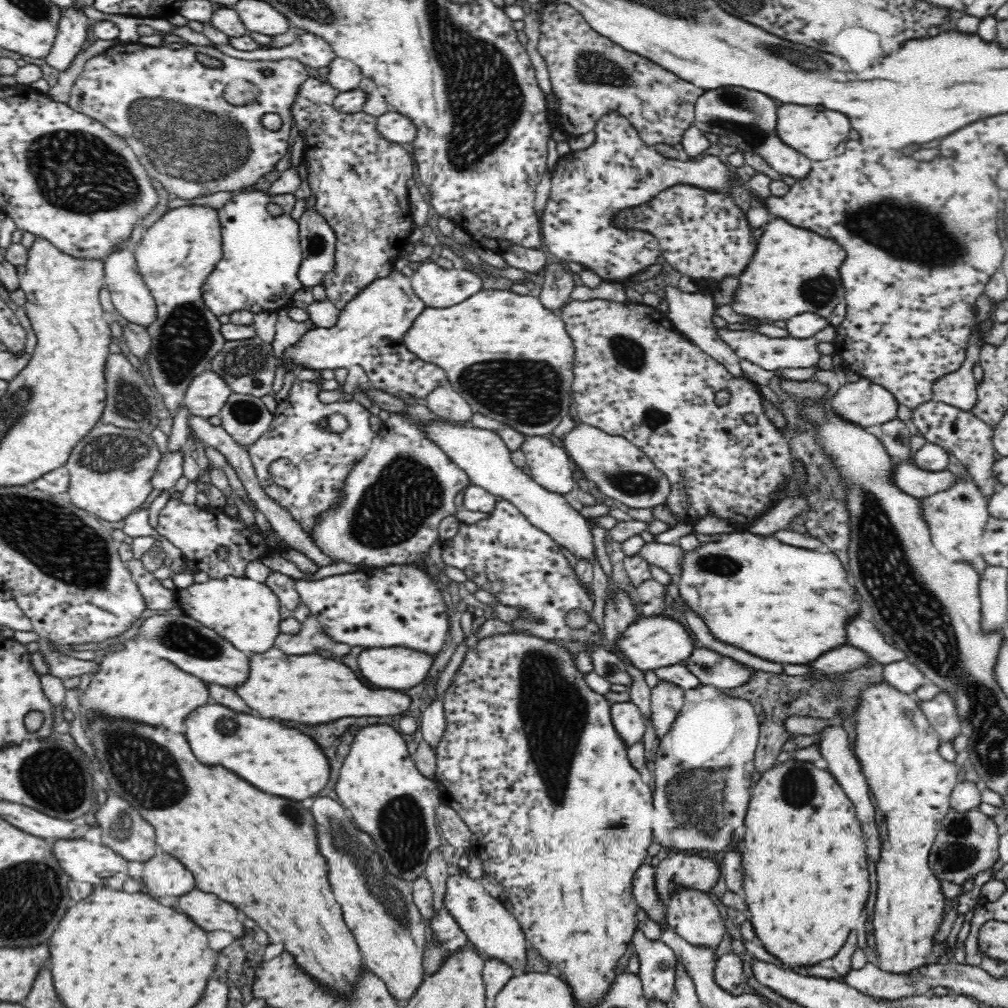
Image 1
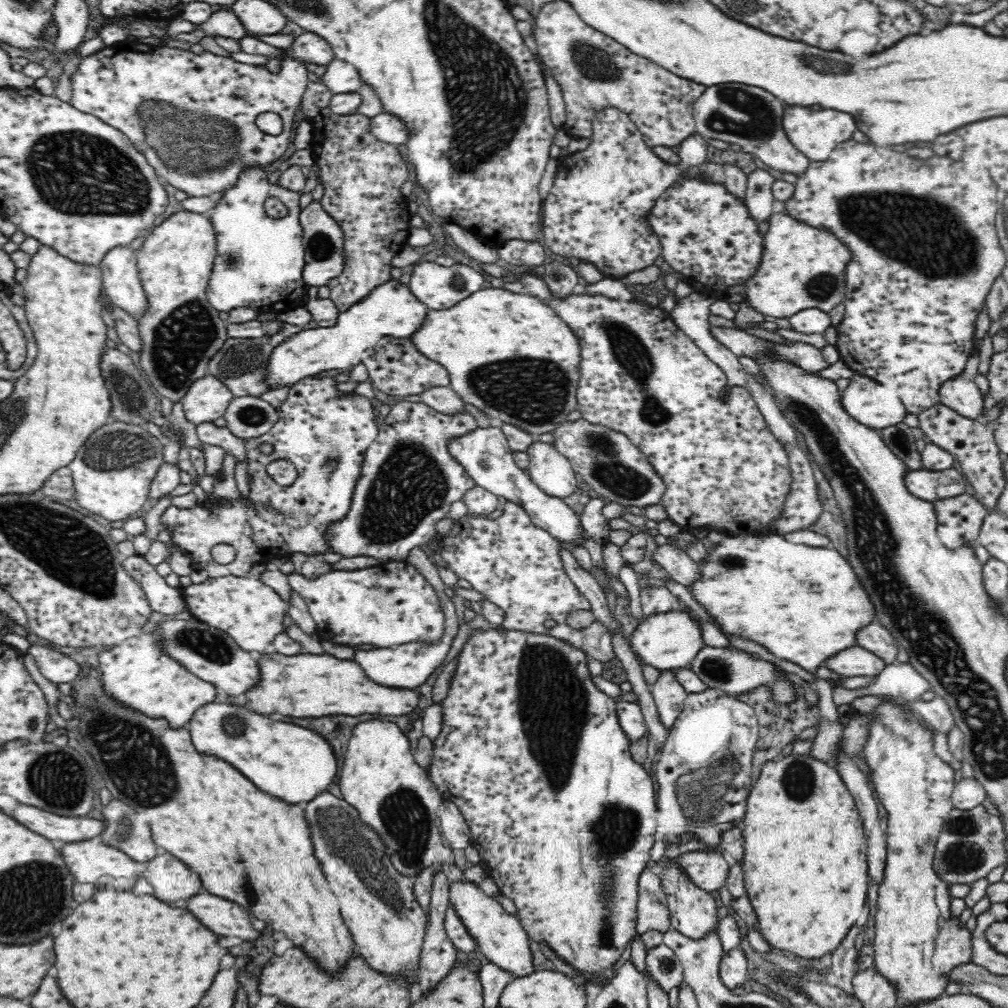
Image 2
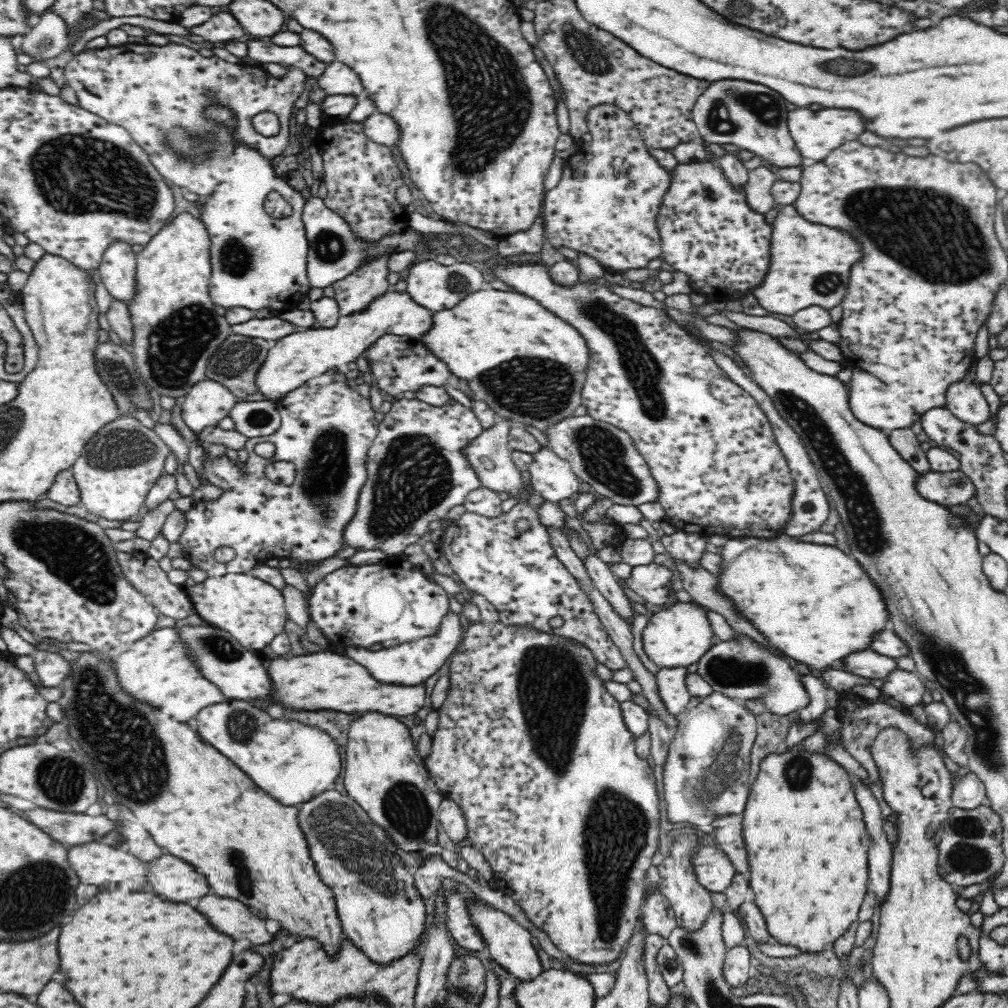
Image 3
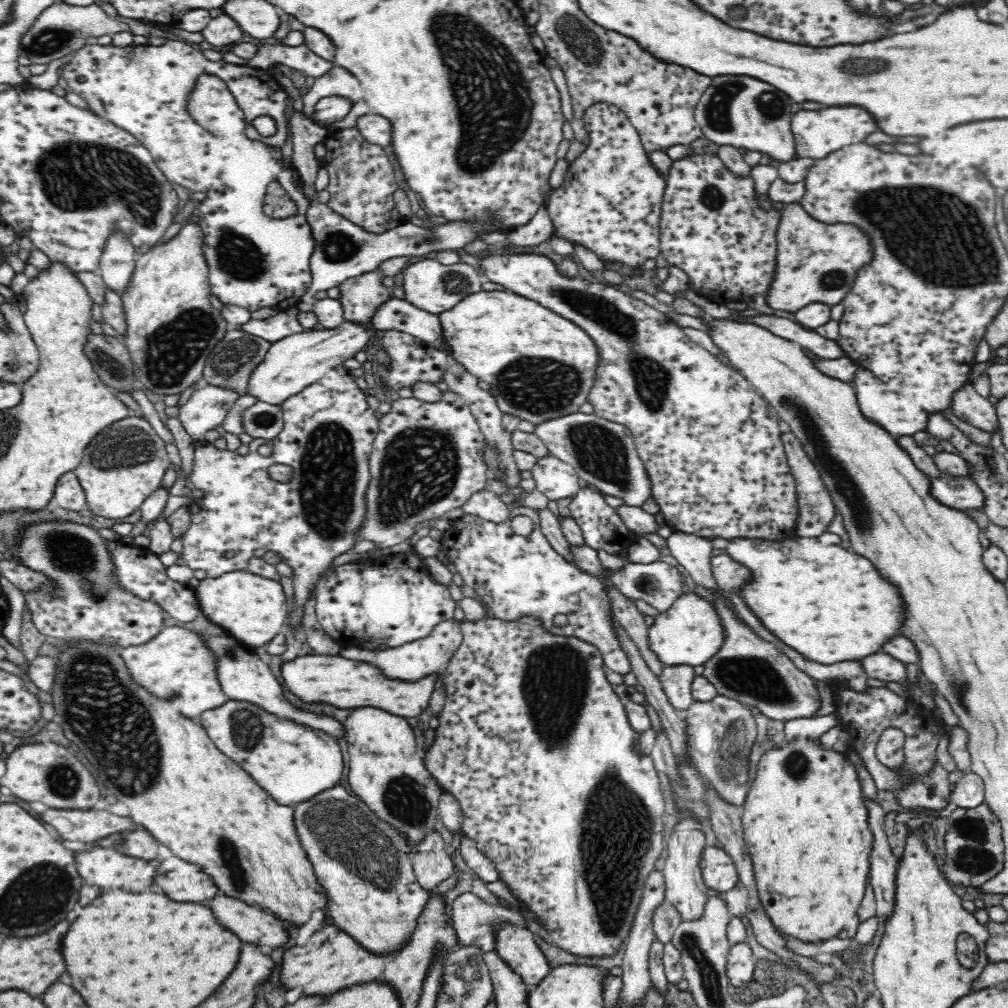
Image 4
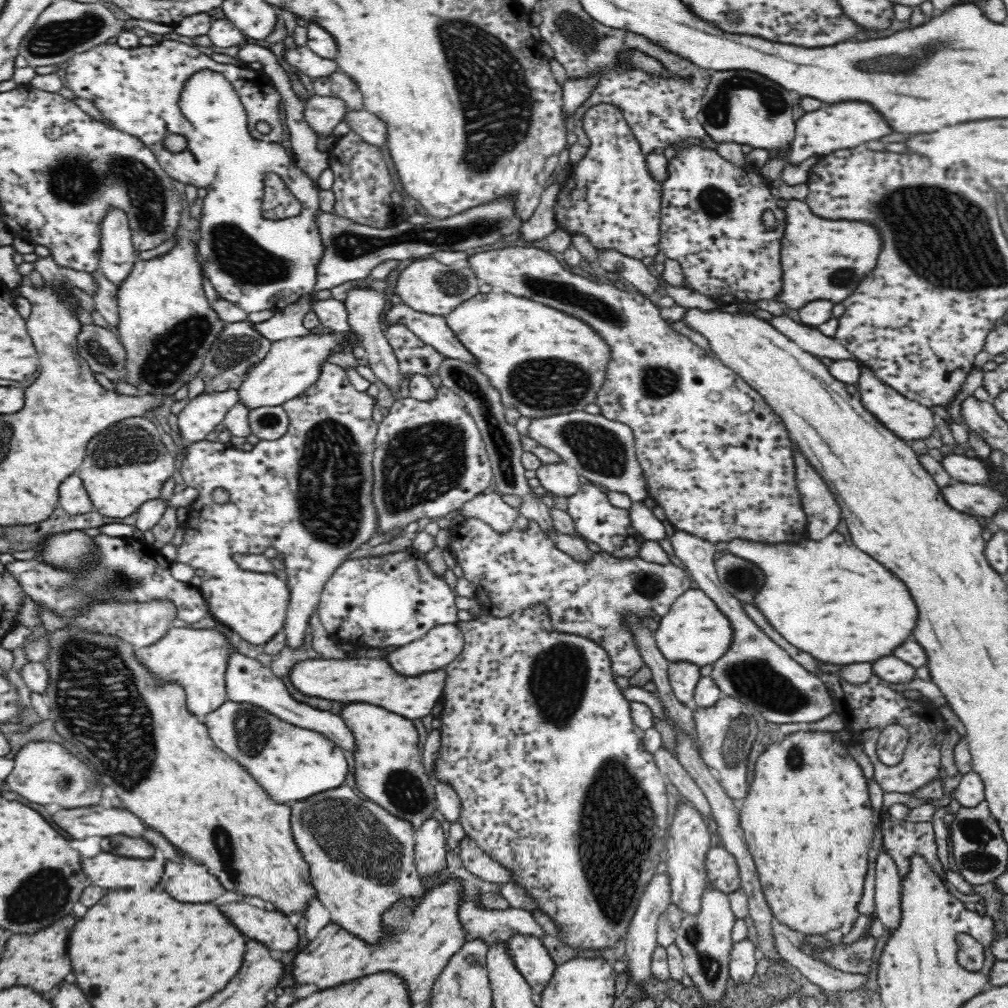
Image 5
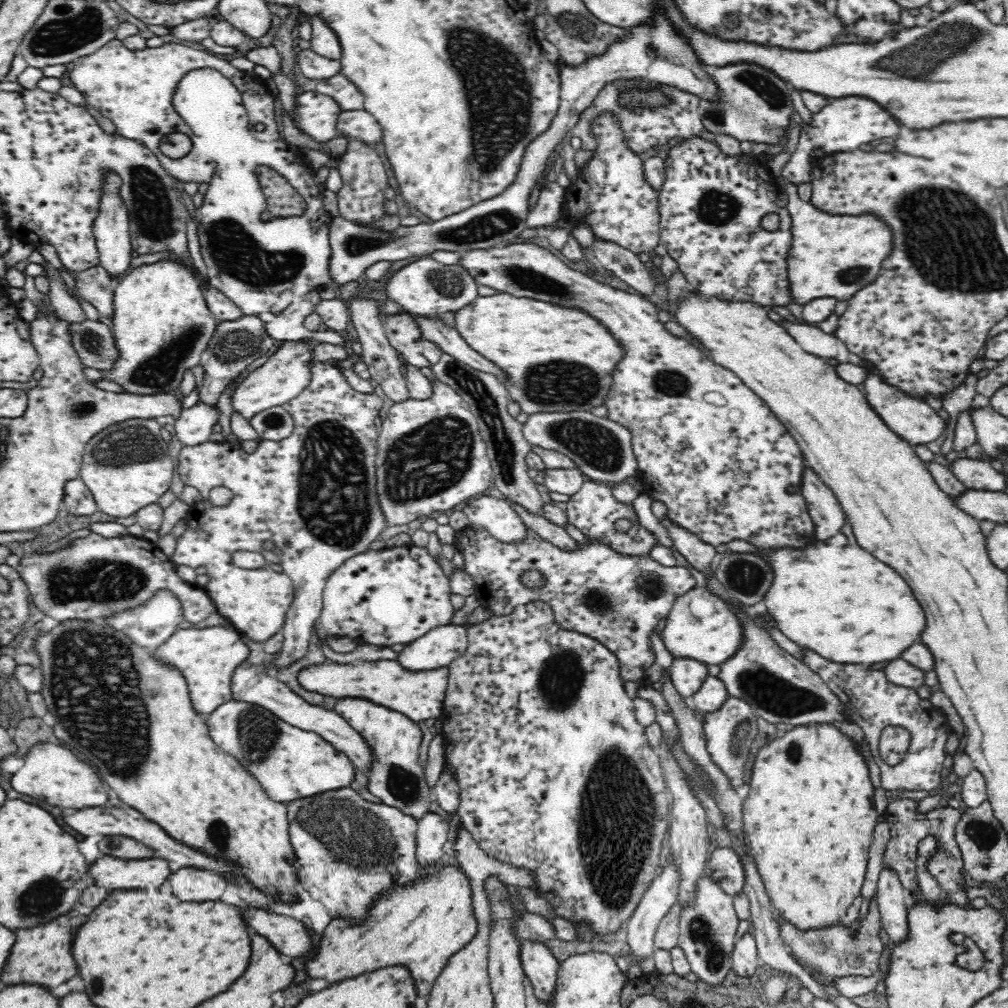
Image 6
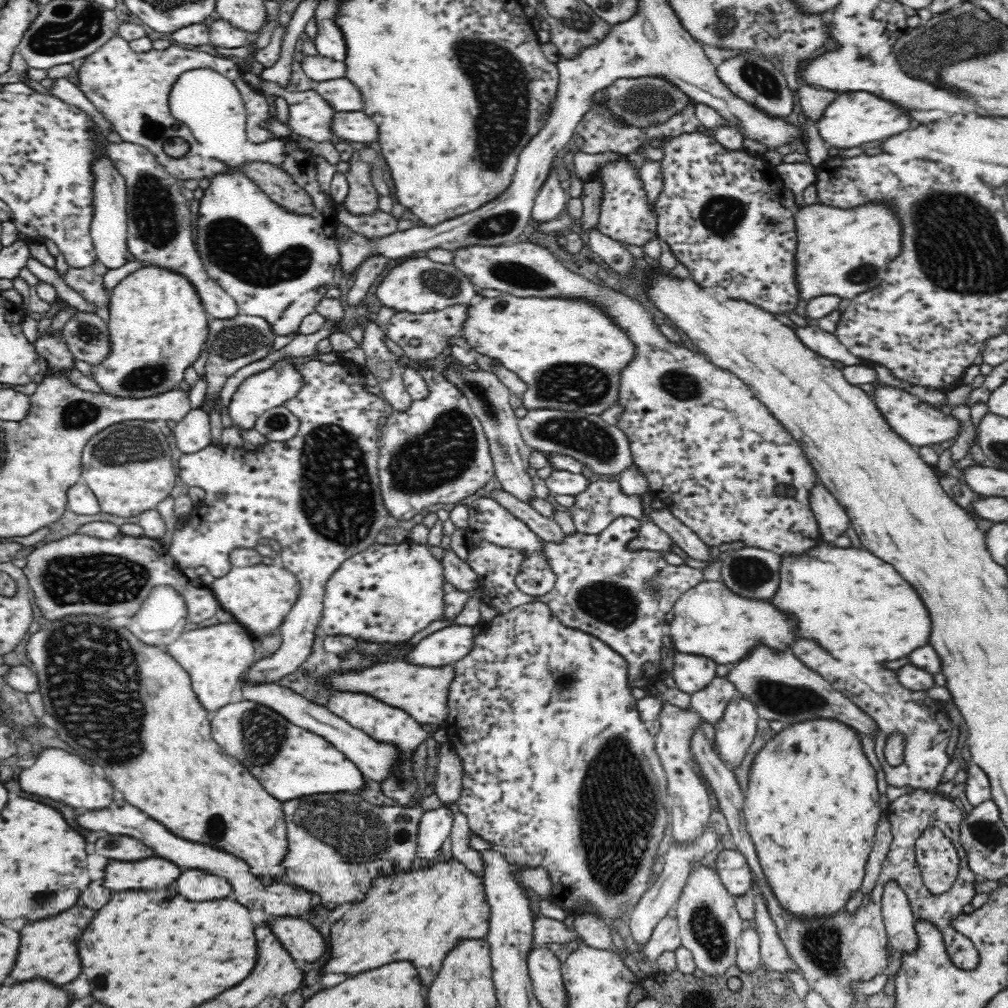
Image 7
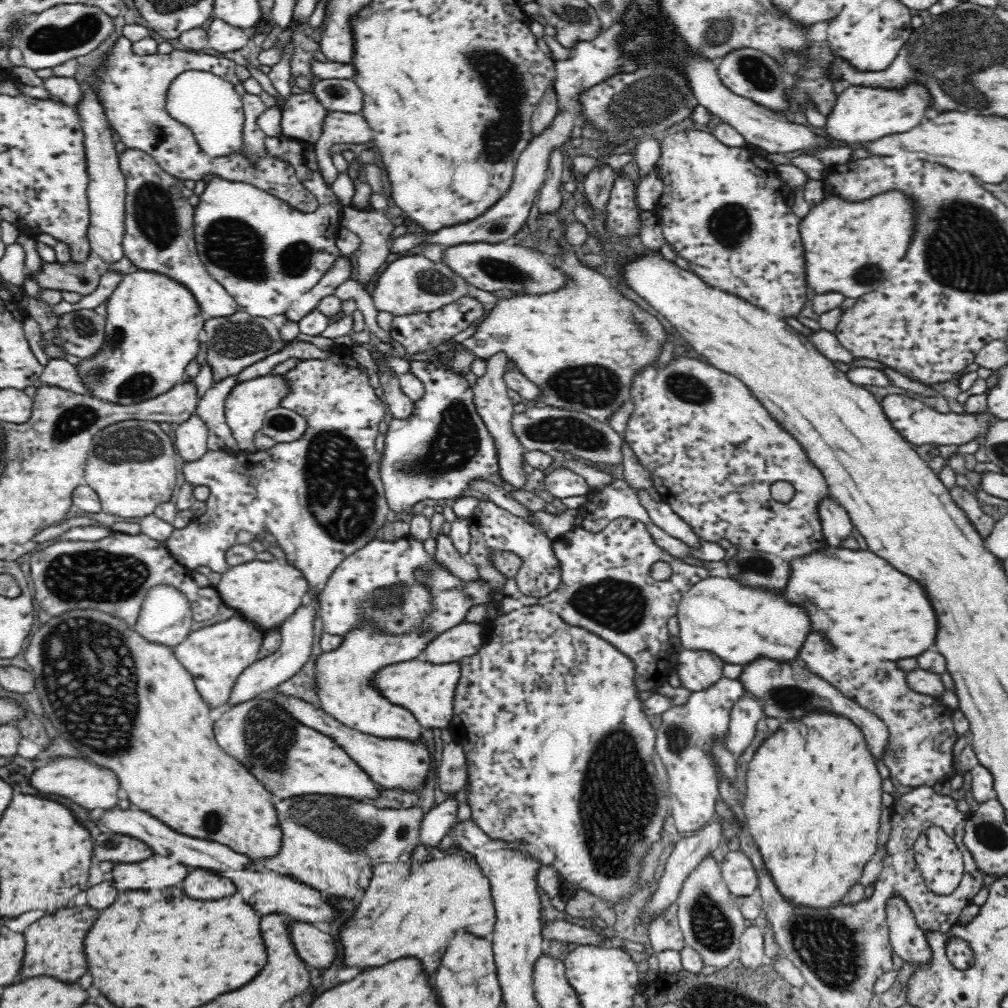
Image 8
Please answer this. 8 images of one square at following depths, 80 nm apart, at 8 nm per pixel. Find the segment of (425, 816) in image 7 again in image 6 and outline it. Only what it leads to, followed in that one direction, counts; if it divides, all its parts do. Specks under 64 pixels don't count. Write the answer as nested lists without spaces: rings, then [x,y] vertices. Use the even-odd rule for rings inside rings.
[[[432,812],[426,813],[417,822],[416,860],[420,867],[432,867],[442,858],[448,834],[448,822]]]

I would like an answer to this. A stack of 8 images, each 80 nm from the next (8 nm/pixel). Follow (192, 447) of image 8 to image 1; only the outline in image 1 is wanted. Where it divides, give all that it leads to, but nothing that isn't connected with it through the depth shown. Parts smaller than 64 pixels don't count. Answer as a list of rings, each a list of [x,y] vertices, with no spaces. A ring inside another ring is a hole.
[[[211,368],[200,372],[190,383],[183,403],[190,410],[190,414],[205,419],[218,415],[221,406],[232,393],[227,382]]]

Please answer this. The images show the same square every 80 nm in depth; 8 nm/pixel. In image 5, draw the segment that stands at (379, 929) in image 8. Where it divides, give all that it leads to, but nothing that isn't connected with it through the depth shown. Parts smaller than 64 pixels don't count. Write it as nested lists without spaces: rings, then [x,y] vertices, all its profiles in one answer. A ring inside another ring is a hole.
[[[446,882],[426,891],[413,909],[412,902],[414,899],[402,899],[384,913],[383,925],[389,935],[379,945],[364,943],[336,923],[324,926],[316,938],[292,955],[290,974],[294,983],[316,984],[318,990],[326,990],[356,978],[390,972],[404,981],[412,1004],[430,998],[433,984],[450,956],[466,944],[464,929],[456,916],[462,904],[462,884]]]

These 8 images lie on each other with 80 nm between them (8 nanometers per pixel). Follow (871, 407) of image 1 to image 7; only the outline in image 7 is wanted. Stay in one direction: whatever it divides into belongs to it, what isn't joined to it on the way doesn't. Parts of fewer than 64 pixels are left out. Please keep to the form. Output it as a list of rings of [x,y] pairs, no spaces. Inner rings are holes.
[[[874,384],[874,387],[876,388],[872,396],[873,402],[879,408],[888,425],[915,448],[946,442],[946,440],[954,441],[956,438],[960,424],[952,415],[943,414],[937,408],[922,402],[917,396],[913,396],[900,388],[893,388],[885,384]]]

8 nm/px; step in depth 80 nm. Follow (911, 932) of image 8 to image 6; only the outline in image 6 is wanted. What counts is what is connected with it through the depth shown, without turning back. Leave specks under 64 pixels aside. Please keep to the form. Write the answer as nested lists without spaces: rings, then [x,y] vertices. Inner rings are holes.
[[[884,864],[874,899],[880,913],[882,929],[895,942],[906,940],[908,936],[906,904],[910,902],[909,891],[900,881],[896,871]]]

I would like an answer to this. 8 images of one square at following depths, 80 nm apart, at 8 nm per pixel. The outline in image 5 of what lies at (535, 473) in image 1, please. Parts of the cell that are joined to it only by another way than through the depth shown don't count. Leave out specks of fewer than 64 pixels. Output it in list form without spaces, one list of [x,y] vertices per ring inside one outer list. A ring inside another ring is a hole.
[[[562,461],[552,462],[552,464],[542,462],[540,468],[536,468],[535,471],[535,477],[546,490],[547,496],[552,496],[552,498],[571,497],[580,490],[578,471]]]

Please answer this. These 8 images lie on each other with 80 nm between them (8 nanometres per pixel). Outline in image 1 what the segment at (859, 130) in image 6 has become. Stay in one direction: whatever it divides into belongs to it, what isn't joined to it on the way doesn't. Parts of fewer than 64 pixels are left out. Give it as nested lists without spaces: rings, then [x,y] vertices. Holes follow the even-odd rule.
[[[780,104],[778,106],[778,122],[776,122],[776,132],[780,142],[792,147],[811,161],[822,161],[830,158],[832,150],[848,140],[850,132],[850,122],[844,114],[840,112],[830,112],[830,110],[814,110],[810,106],[796,106],[796,104]]]

